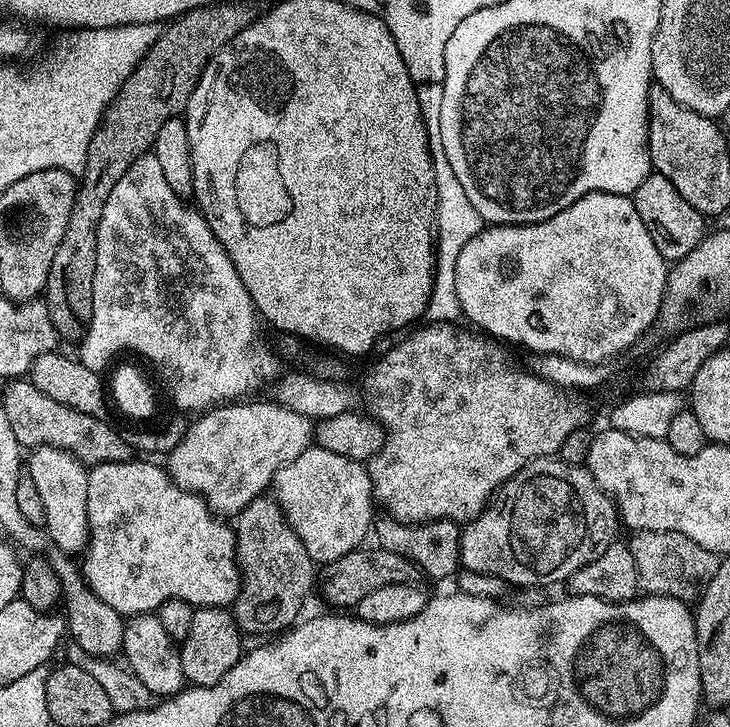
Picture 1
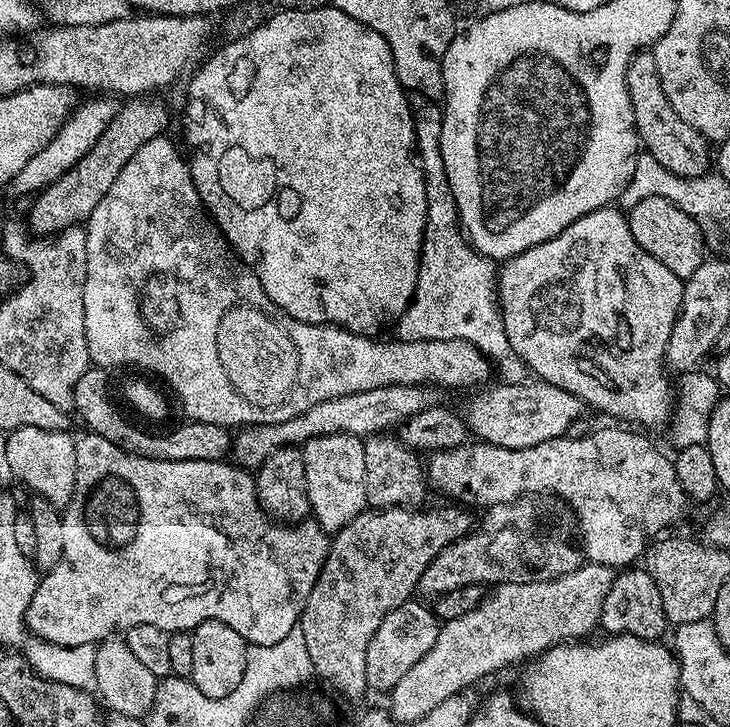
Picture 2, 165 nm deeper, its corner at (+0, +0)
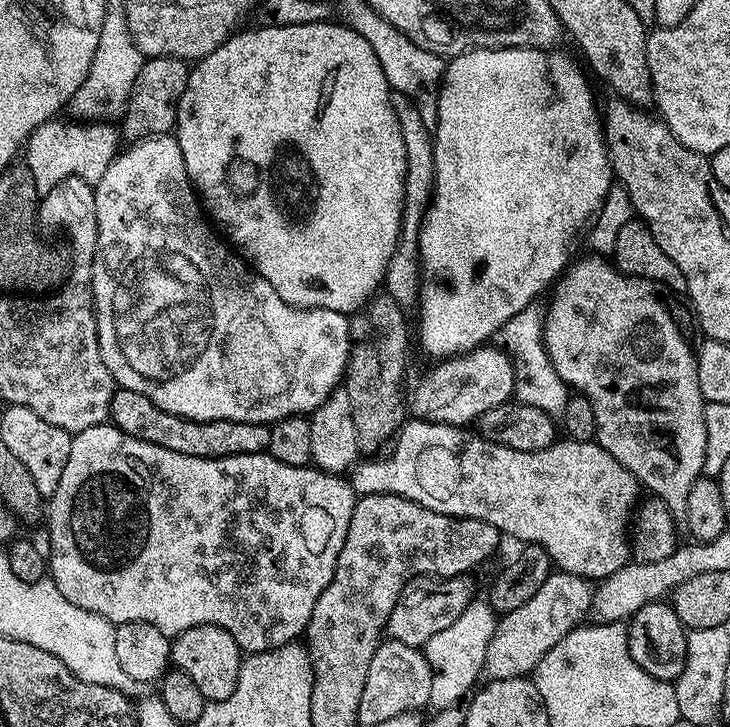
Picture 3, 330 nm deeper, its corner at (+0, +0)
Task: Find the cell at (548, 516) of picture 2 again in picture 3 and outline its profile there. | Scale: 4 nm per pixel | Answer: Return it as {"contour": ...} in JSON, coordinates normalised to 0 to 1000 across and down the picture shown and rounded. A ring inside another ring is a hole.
{"contour":[[[566,792],[551,812],[545,828],[540,828],[540,839],[534,839],[532,851],[530,873],[545,883],[556,883],[559,889],[579,893],[581,886],[595,876],[595,872],[604,872],[622,856],[627,854],[629,846],[638,839],[641,831],[649,825],[647,809],[640,803],[636,792],[615,792],[604,795],[600,792]]]}

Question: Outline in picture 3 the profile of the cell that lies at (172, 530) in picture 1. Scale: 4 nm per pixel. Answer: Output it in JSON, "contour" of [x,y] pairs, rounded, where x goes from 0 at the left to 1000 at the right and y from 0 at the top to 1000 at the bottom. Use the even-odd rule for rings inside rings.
{"contour":[[[152,580],[123,586],[100,598],[96,630],[90,630],[79,674],[74,674],[63,693],[63,754],[68,761],[68,794],[79,812],[103,834],[138,846],[153,860],[200,856],[205,861],[216,861],[222,872],[240,878],[266,861],[292,858],[314,869],[336,898],[385,891],[388,886],[401,884],[410,876],[405,873],[410,869],[412,873],[421,865],[425,845],[430,845],[430,828],[436,828],[436,817],[441,817],[441,812],[452,806],[452,795],[458,795],[458,779],[463,779],[463,762],[468,762],[474,729],[479,729],[479,713],[490,686],[481,664],[471,659],[470,653],[440,649],[432,641],[381,635],[381,630],[368,627],[366,622],[310,630],[260,630],[260,624],[238,624],[238,619],[195,608],[162,591]]]}

